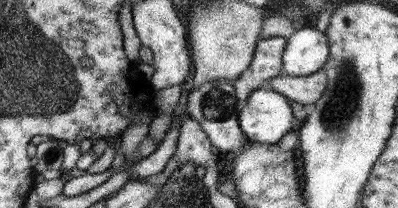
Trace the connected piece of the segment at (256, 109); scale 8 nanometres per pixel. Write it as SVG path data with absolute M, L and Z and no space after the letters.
M259 88L240 107L238 123L250 142L277 146L292 130L295 118L285 96Z

